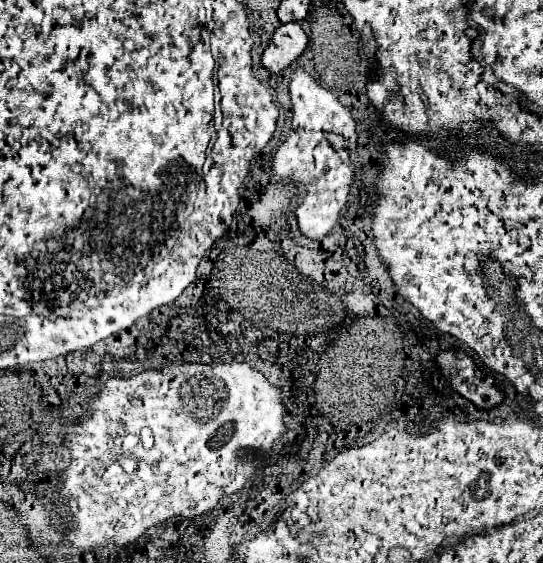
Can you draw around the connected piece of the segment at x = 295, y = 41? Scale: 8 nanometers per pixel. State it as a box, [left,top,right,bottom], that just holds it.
[262,23,308,73]

